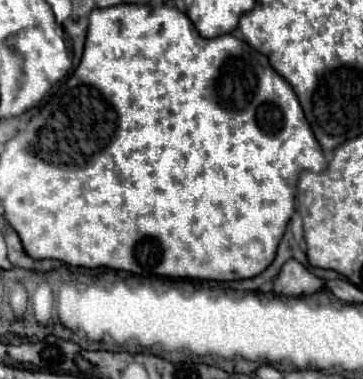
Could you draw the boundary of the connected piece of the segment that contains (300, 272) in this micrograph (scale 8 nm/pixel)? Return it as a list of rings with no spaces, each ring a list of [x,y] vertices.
[[[288,260],[282,266],[274,284],[274,292],[284,296],[308,296],[322,288],[326,288],[324,280],[306,270],[306,266],[298,260]]]

